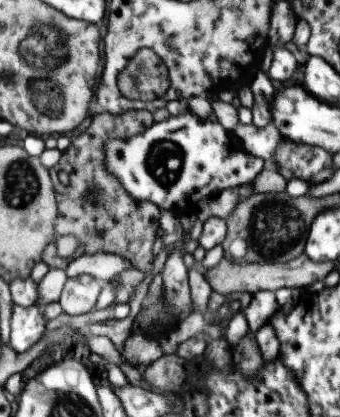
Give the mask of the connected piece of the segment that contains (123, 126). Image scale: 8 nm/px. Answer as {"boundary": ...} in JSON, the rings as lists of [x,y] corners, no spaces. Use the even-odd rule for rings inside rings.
{"boundary":[[[105,111],[103,114],[91,117],[92,121],[88,128],[76,127],[76,132],[72,132],[68,148],[60,156],[59,162],[50,168],[58,218],[54,225],[55,240],[45,247],[41,261],[45,262],[48,267],[66,271],[68,263],[80,256],[93,253],[114,253],[120,258],[132,261],[134,269],[152,275],[157,272],[152,245],[156,239],[156,232],[160,230],[158,222],[160,207],[147,200],[136,200],[125,191],[119,180],[105,169],[103,148],[108,139],[124,141],[142,134],[155,123],[153,115],[145,111],[120,111],[119,115],[110,115]],[[61,170],[65,170],[70,175],[68,184],[60,182],[58,172]],[[67,234],[74,234],[79,245],[74,255],[61,258],[56,253],[56,240]]]}

